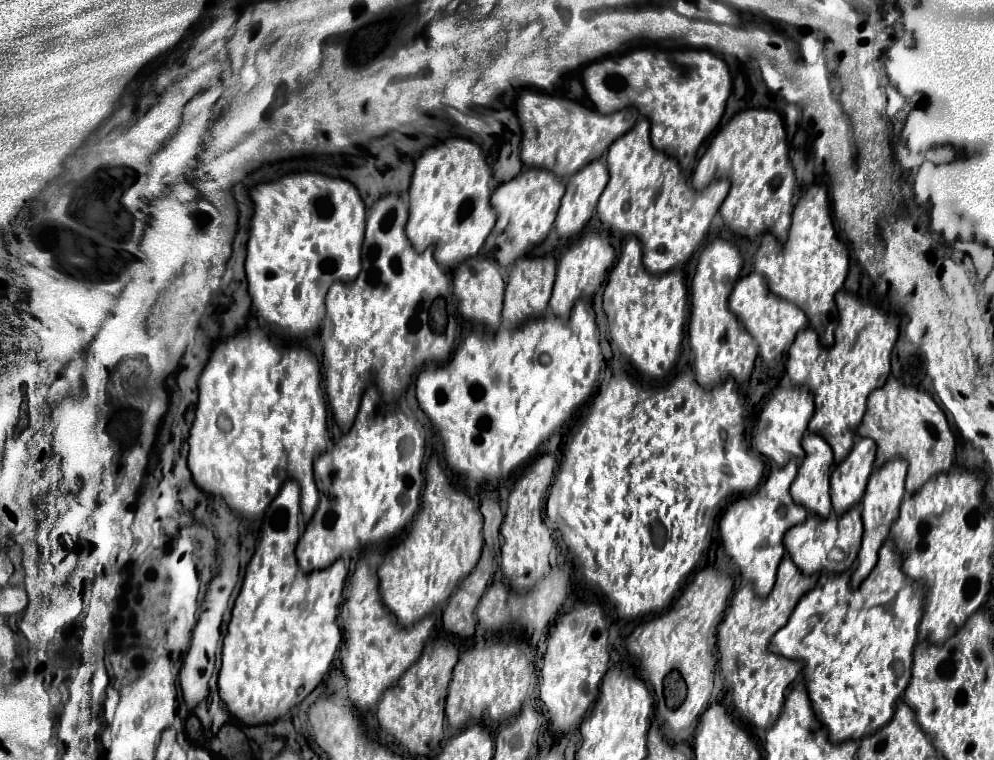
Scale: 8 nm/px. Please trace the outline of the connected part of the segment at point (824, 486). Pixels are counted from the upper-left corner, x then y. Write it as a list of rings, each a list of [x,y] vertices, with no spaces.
[[[807,432],[803,436],[805,460],[791,484],[791,496],[809,512],[825,518],[831,514],[829,474],[833,466],[833,450],[821,434]]]

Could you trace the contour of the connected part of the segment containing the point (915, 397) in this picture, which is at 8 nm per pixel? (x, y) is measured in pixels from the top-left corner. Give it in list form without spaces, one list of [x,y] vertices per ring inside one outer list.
[[[889,378],[885,386],[869,394],[867,412],[856,433],[875,440],[877,468],[895,456],[901,456],[909,462],[909,472],[905,482],[907,494],[913,494],[915,490],[919,490],[931,476],[947,472],[953,464],[955,438],[943,410],[935,404],[935,400],[923,388],[907,386],[895,378]]]

